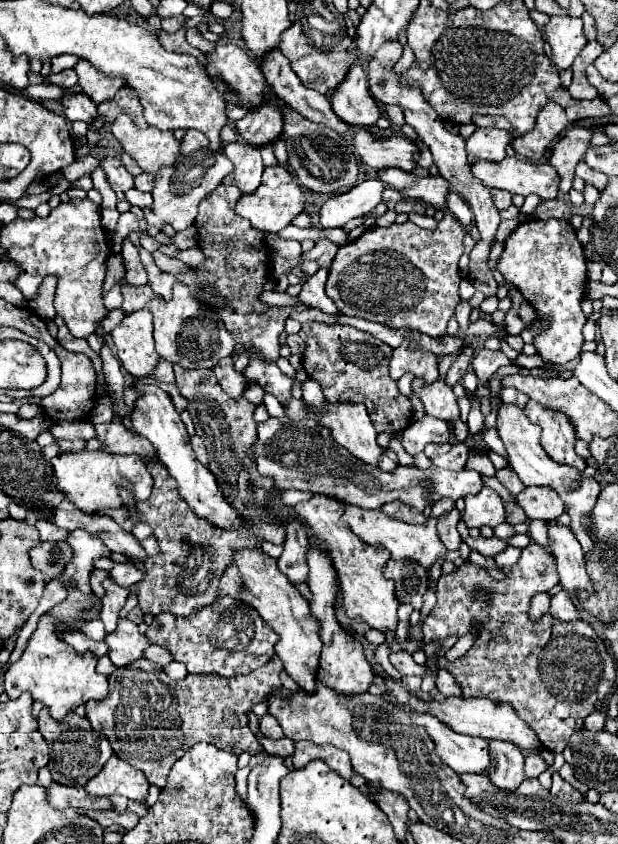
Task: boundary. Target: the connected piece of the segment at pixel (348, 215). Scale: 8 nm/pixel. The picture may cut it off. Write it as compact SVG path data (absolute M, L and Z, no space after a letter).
M365 180L345 194L329 198L319 210L321 228L345 226L349 220L371 212L381 202L381 192L383 192L381 180Z

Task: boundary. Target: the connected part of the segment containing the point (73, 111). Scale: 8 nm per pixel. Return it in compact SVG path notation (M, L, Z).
M75 92L75 94L67 94L61 98L65 116L73 122L73 120L83 120L83 122L93 122L93 118L97 116L97 106L91 102L91 98L87 98L83 92Z

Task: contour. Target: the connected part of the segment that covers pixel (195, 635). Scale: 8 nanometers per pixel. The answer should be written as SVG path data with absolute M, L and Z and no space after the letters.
M221 598L199 610L199 614L191 614L187 618L159 614L153 618L147 638L151 638L153 644L169 648L173 658L183 662L189 672L219 676L249 674L257 666L269 662L277 644L277 634L259 618L259 614L251 606L235 602L233 598Z

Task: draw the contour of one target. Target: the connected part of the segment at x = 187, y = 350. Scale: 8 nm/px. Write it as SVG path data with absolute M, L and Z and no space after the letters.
M175 282L175 294L169 302L163 300L161 296L157 296L149 284L141 286L141 288L123 286L123 298L125 298L123 310L127 314L131 314L139 308L147 308L153 312L153 322L155 322L153 336L155 336L157 352L161 354L163 360L169 360L171 364L181 364L183 368L213 368L221 358L229 356L235 348L235 340L233 340L231 332L225 328L217 310L211 308L209 304L201 302L197 298L197 290L189 288L183 282Z

